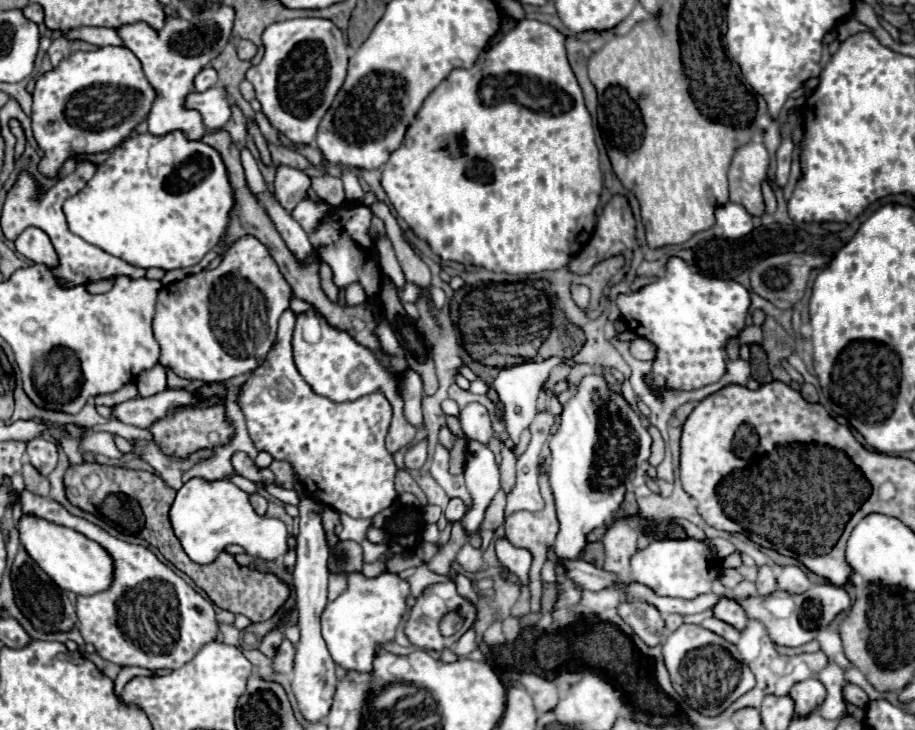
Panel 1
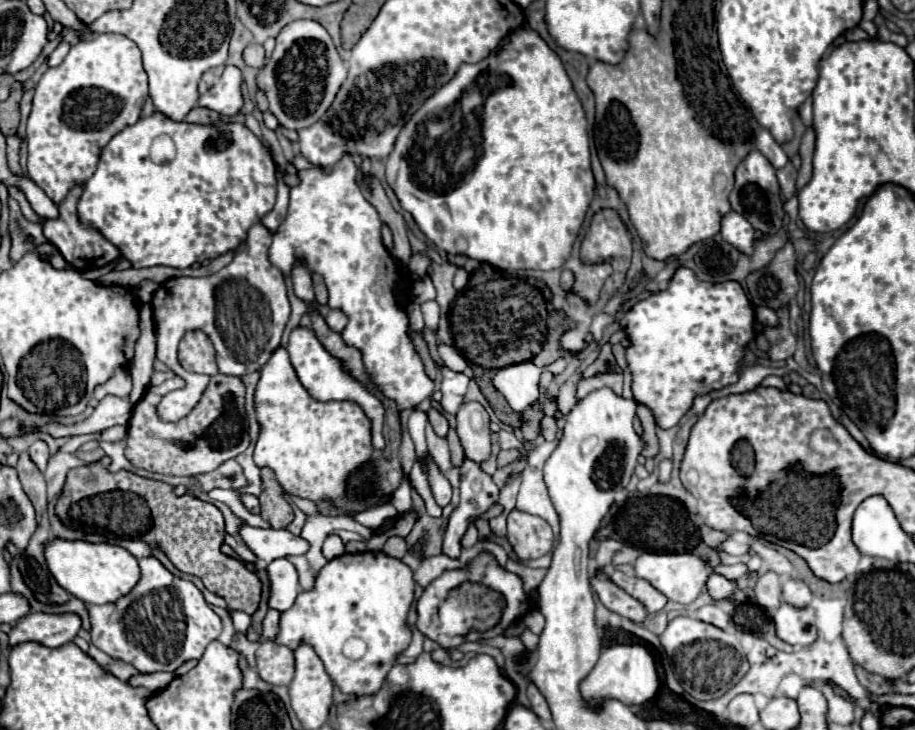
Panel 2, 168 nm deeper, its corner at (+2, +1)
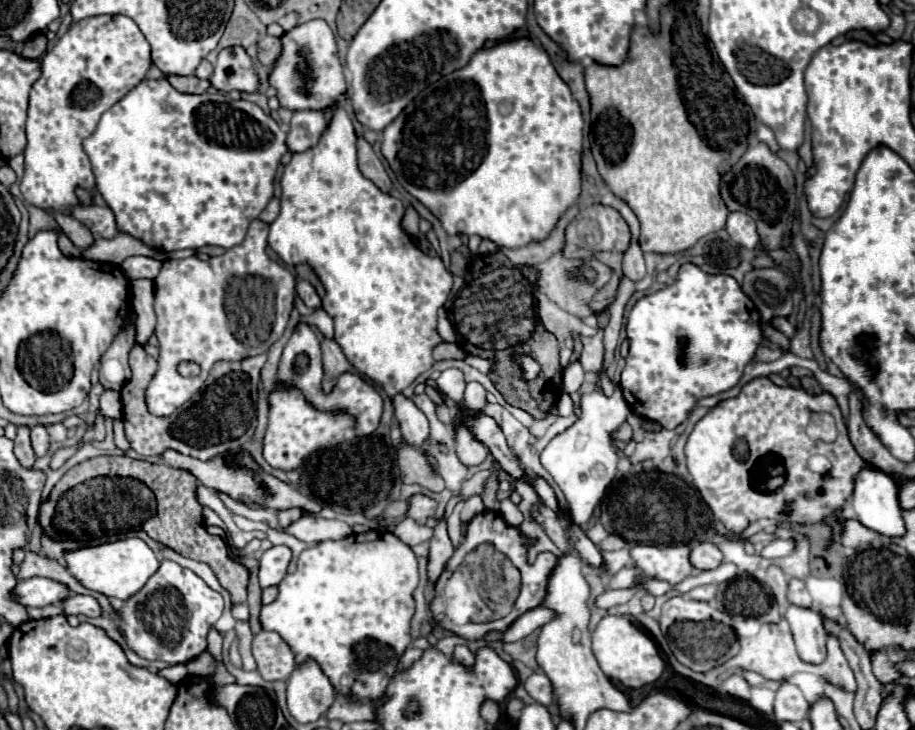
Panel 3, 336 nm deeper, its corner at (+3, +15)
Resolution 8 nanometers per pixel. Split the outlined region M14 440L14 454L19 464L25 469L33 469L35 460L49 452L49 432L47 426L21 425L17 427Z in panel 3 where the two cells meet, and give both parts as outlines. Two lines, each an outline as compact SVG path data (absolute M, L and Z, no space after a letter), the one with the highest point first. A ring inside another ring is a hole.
M40 424L30 426L30 440L37 458L44 457L49 452L49 436L47 426Z
M18 426L16 435L14 440L15 458L25 469L33 469L37 456L30 440L30 426Z

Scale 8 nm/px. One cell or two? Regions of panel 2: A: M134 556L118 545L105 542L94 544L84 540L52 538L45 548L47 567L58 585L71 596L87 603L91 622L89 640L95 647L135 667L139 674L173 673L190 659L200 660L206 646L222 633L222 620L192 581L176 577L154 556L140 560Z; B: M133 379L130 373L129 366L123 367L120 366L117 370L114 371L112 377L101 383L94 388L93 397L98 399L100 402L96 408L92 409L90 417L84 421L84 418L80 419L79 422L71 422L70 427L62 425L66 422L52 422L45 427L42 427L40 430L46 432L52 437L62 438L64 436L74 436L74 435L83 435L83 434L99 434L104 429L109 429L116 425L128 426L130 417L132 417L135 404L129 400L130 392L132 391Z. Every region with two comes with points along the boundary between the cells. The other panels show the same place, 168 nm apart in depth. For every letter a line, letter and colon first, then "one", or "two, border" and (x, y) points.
A: two, border (139, 560), (140, 575), (138, 582), (126, 594), (114, 602), (90, 604), (88, 606)
B: two, border (128, 398), (108, 394), (99, 400)

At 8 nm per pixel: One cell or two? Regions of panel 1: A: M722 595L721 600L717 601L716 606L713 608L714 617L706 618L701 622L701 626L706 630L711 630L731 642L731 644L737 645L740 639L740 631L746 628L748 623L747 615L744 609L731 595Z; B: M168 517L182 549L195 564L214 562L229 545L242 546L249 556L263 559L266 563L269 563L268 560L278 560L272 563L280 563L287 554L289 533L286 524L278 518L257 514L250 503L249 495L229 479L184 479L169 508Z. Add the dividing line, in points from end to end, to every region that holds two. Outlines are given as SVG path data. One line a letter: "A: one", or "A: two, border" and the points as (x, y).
A: two, border (714, 617), (733, 625), (739, 631)
B: one

